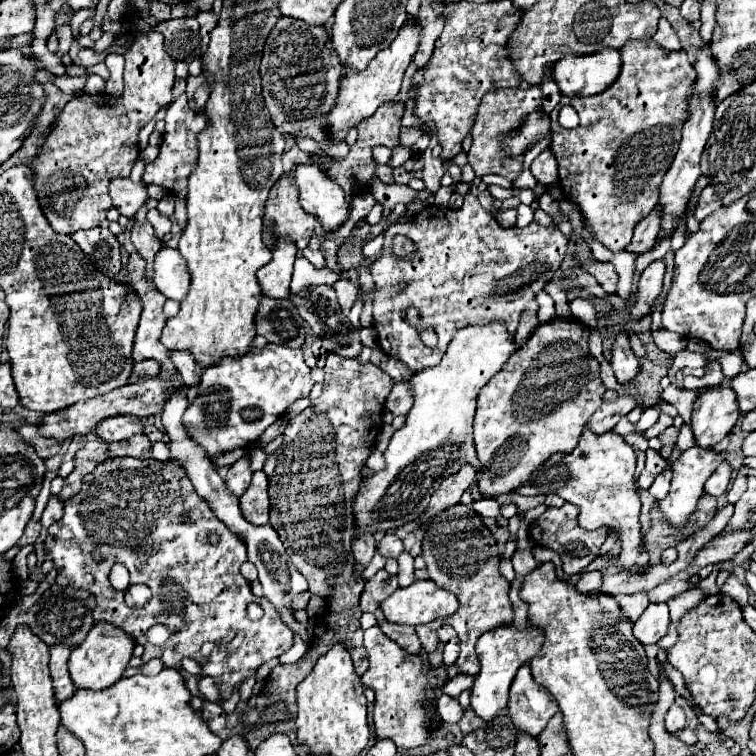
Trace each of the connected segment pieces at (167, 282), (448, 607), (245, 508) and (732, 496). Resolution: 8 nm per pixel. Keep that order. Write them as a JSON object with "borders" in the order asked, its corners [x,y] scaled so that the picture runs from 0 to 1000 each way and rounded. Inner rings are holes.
{"borders":[[[[213,327],[205,337],[205,380],[221,393],[239,398],[250,385],[250,361],[234,329]]],[[[549,769],[541,776],[525,779],[504,800],[504,808],[515,824],[557,827],[573,819],[599,813],[604,808],[604,790],[573,769]]],[[[348,623],[335,626],[335,636],[327,649],[316,657],[321,684],[335,694],[356,692],[356,655],[353,655],[353,628]]],[[[978,626],[978,628],[970,634],[967,647],[964,647],[964,652],[962,652],[963,664],[974,665],[975,660],[979,660],[980,655],[985,652],[985,647],[988,647],[988,628]]]]}

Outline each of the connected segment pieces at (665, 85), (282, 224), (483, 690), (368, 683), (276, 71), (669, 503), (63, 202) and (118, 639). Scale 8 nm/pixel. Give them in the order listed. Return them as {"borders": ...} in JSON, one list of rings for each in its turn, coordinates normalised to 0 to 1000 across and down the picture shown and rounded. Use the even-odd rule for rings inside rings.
{"borders":[[[[864,52],[829,54],[819,70],[824,78],[821,97],[803,123],[790,123],[787,128],[747,128],[729,147],[726,194],[739,218],[739,250],[745,261],[769,276],[782,308],[806,332],[824,332],[835,319],[837,300],[869,271],[872,239],[877,239],[877,229],[882,229],[882,218],[888,218],[888,208],[893,208],[898,197],[898,176],[909,155],[909,126],[919,104],[919,91],[906,67],[880,67]],[[745,139],[755,139],[766,149],[769,163],[763,171],[745,171],[737,163]]],[[[374,231],[356,253],[348,300],[353,308],[361,308],[364,316],[385,313],[390,319],[396,335],[406,327],[414,303],[417,303],[417,287],[409,282],[401,282],[396,266],[393,266],[393,250],[385,234]]],[[[657,829],[634,843],[631,869],[636,874],[636,888],[628,896],[623,911],[623,935],[631,943],[631,948],[649,954],[655,946],[671,938],[673,906],[681,896],[681,888],[694,877],[700,877],[713,864],[716,853],[718,853],[718,837],[708,829],[697,829],[694,835],[684,835],[681,829]]],[[[493,827],[483,835],[483,858],[485,858],[485,869],[488,869],[488,885],[483,888],[483,893],[478,893],[478,901],[483,909],[496,914],[496,938],[493,938],[493,956],[496,956],[496,970],[499,975],[517,975],[522,980],[525,988],[530,991],[544,991],[544,988],[554,988],[560,985],[567,975],[570,975],[570,962],[567,962],[567,951],[565,951],[565,940],[560,938],[557,927],[567,925],[573,927],[573,922],[562,919],[565,909],[583,909],[591,901],[591,888],[589,882],[578,882],[573,888],[573,893],[560,893],[560,874],[557,866],[541,866],[536,864],[522,848],[517,848],[515,843],[507,840],[507,835],[501,832],[501,827]]],[[[372,22],[356,49],[374,49],[374,60],[369,60],[369,65],[358,65],[358,70],[345,78],[348,131],[361,165],[374,179],[417,184],[435,208],[456,208],[462,202],[462,192],[456,187],[433,187],[433,176],[427,176],[427,155],[433,155],[438,139],[443,139],[451,102],[451,86],[448,75],[443,75],[438,46],[430,36]]],[[[914,591],[909,597],[903,597],[898,602],[898,607],[888,615],[888,623],[890,623],[890,634],[888,634],[888,647],[882,652],[882,657],[877,663],[869,665],[869,673],[872,679],[882,687],[882,692],[901,702],[911,684],[917,681],[917,676],[922,673],[922,665],[930,655],[930,642],[933,636],[940,631],[940,626],[948,620],[948,615],[956,610],[956,602],[948,599],[948,597],[933,597],[933,594],[925,594],[925,591]]],[[[194,44],[184,49],[165,70],[165,118],[160,128],[147,126],[102,126],[97,128],[75,157],[75,171],[62,181],[54,200],[54,224],[46,231],[46,250],[54,276],[75,308],[99,308],[104,303],[123,303],[139,292],[142,279],[149,274],[144,261],[144,242],[152,234],[168,234],[184,208],[184,173],[205,155],[210,142],[229,134],[226,118],[231,110],[231,81],[216,62],[213,44]]],[[[128,821],[118,832],[112,848],[94,861],[91,890],[94,890],[99,909],[104,909],[104,911],[147,909],[152,901],[160,898],[163,888],[168,885],[171,872],[176,869],[176,858],[179,858],[179,845],[173,840],[163,837],[163,832],[157,832],[142,821]]]]}

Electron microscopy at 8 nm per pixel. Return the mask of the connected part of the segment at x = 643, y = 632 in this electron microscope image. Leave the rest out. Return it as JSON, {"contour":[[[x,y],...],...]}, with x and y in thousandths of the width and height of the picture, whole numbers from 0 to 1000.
{"contour":[[[861,798],[837,827],[837,840],[851,851],[869,851],[885,832],[882,798]]]}

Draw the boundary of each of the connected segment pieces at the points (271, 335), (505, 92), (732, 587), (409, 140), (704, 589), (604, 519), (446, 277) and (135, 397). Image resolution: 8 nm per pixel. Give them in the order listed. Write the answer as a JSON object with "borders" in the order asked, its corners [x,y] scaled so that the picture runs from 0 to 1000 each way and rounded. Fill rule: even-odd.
{"borders":[[[[348,393],[337,414],[337,438],[356,454],[380,459],[398,459],[403,451],[403,427],[382,396]]],[[[702,112],[700,118],[655,118],[652,123],[644,123],[644,128],[639,128],[639,136],[634,142],[634,152],[631,152],[631,160],[628,160],[628,168],[623,173],[623,181],[626,181],[626,189],[623,189],[623,197],[618,202],[620,208],[620,218],[628,224],[628,231],[631,234],[639,234],[644,229],[655,229],[655,231],[663,231],[668,237],[684,237],[687,226],[689,226],[689,216],[692,210],[671,210],[665,208],[668,202],[663,200],[660,189],[657,189],[657,179],[660,176],[676,176],[681,173],[689,160],[694,157],[697,149],[708,147],[713,139],[716,139],[716,115],[713,112]]],[[[967,761],[962,766],[962,771],[954,776],[954,787],[967,790],[970,795],[975,795],[980,803],[988,800],[988,776],[983,771],[978,771],[978,766],[972,761]]],[[[530,168],[530,192],[546,192],[554,181],[560,179],[560,173],[554,168]]],[[[950,745],[935,766],[927,766],[927,769],[922,771],[922,779],[925,779],[930,787],[948,787],[948,784],[951,784],[951,776],[948,776],[948,771],[946,771],[946,763],[948,763],[952,754],[954,746]]],[[[771,567],[771,575],[763,591],[750,602],[734,602],[724,607],[713,620],[708,620],[705,631],[687,647],[689,655],[724,655],[737,652],[742,660],[766,671],[766,694],[774,700],[806,697],[806,702],[819,705],[819,716],[824,718],[824,729],[816,737],[816,745],[827,753],[853,753],[858,745],[856,731],[851,729],[848,716],[848,694],[845,694],[845,673],[848,663],[840,652],[840,597],[827,581],[803,570],[787,578],[782,567]]],[[[626,253],[615,258],[607,276],[565,271],[538,295],[515,298],[507,332],[491,351],[499,380],[493,433],[501,459],[544,491],[557,491],[583,478],[594,451],[612,433],[665,425],[671,438],[681,440],[694,403],[718,385],[739,356],[750,335],[750,321],[753,316],[737,300],[718,300],[708,292],[694,303],[663,300],[657,290],[636,274]],[[528,308],[546,316],[554,329],[554,335],[538,345],[517,337],[517,316]],[[530,374],[538,374],[538,380],[530,382]],[[541,406],[554,411],[557,430],[575,435],[581,446],[578,459],[565,459],[554,446],[554,435],[533,422]]],[[[216,493],[205,496],[205,499],[189,499],[179,507],[163,509],[149,515],[147,520],[131,522],[126,528],[115,528],[107,533],[99,533],[89,541],[81,541],[75,546],[62,549],[52,562],[54,562],[54,575],[60,578],[73,578],[73,581],[89,581],[97,575],[115,575],[120,567],[126,567],[126,562],[139,554],[139,552],[149,552],[149,549],[179,549],[179,552],[197,552],[205,546],[216,544],[216,536],[221,533],[221,515],[216,515],[216,509],[221,509],[221,504],[216,504]]]]}

